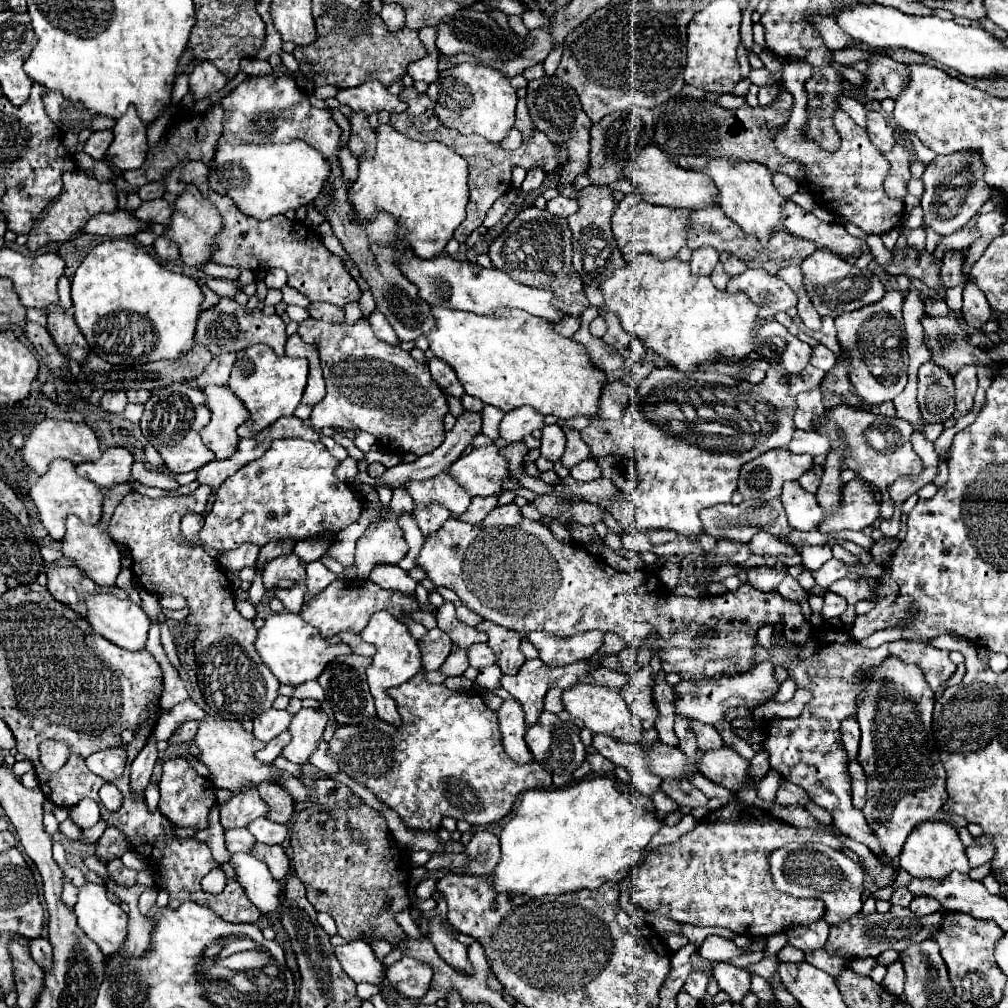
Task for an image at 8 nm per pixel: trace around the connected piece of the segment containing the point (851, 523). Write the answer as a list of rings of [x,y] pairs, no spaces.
[[[852,480],[842,486],[842,502],[838,510],[824,514],[820,532],[864,530],[878,520],[878,504],[872,496],[872,488],[862,480]]]

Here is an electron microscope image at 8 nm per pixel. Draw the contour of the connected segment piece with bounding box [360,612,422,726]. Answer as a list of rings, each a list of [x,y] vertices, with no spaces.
[[[374,612],[366,624],[366,628],[360,632],[360,636],[376,646],[376,654],[372,658],[372,664],[366,670],[366,678],[368,678],[368,686],[370,692],[374,696],[374,704],[376,704],[376,714],[378,718],[382,718],[384,722],[390,722],[394,726],[398,726],[400,722],[400,714],[396,710],[396,702],[386,694],[386,688],[390,686],[398,686],[406,680],[410,680],[420,668],[422,668],[422,654],[418,648],[418,642],[412,638],[412,634],[408,632],[408,628],[398,622],[392,614],[388,612]]]

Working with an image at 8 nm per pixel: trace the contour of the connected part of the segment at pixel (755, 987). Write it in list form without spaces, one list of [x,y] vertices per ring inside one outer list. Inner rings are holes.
[[[752,974],[750,980],[752,980],[752,984],[750,984],[752,994],[756,994],[760,1000],[774,1000],[774,994],[770,990],[768,980],[764,980],[762,976],[756,976],[756,974]]]

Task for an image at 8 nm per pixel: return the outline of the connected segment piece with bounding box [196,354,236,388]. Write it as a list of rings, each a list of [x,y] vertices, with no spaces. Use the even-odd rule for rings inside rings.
[[[220,354],[220,356],[214,356],[214,360],[210,362],[210,366],[196,380],[198,388],[202,388],[204,384],[226,384],[234,362],[236,362],[236,354]]]

